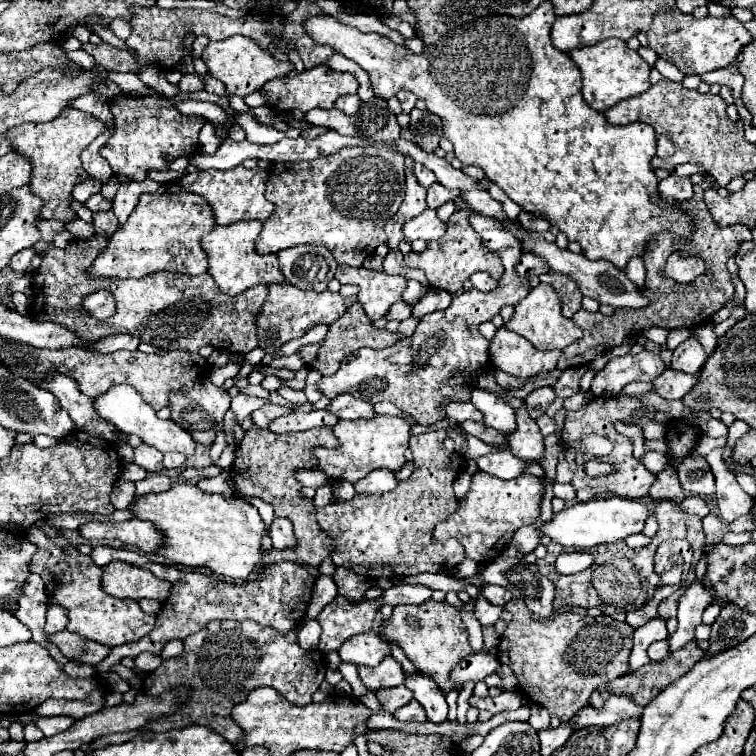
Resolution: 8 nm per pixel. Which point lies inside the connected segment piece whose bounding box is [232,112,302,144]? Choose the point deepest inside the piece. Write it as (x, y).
(255, 131)

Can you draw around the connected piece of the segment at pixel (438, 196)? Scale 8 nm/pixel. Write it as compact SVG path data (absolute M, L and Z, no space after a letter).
M434 182L430 188L428 188L428 208L440 208L444 202L452 200L452 198L458 198L460 196L460 190L448 190L444 188L442 184Z

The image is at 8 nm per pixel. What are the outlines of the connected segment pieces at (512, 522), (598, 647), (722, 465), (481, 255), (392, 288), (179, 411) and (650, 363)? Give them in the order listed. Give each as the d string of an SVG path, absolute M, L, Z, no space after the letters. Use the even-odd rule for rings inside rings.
M476 472L472 476L470 490L466 492L464 500L458 502L458 510L434 528L434 540L448 540L456 538L464 544L466 558L488 564L494 562L504 552L504 544L510 542L512 534L524 526L534 524L540 514L540 498L542 498L542 480L536 476L518 476L514 480L500 480L486 472Z
M512 598L504 610L508 610L514 620L508 624L506 632L500 638L498 646L498 660L508 664L514 676L518 678L518 686L528 696L530 702L544 706L550 714L556 714L562 722L570 720L580 708L584 708L590 700L590 694L596 690L598 684L610 682L618 676L630 674L628 656L632 652L632 634L634 628L626 622L618 622L610 616L580 616L576 612L556 614L552 620L538 622L532 618L528 608L522 600Z
M714 448L710 454L704 456L712 468L716 478L716 502L720 508L720 516L726 522L734 522L738 516L744 516L754 506L754 500L740 488L734 478L734 472L728 468L722 448Z
M464 208L464 210L456 210L450 220L448 220L448 230L446 234L440 238L440 240L430 240L426 244L426 250L424 252L410 252L404 256L404 262L406 266L414 266L414 268L420 268L424 270L428 282L432 288L442 288L450 294L456 294L462 284L468 280L468 276L472 276L474 272L488 272L490 276L494 276L496 280L502 276L504 268L502 268L502 262L500 262L500 256L492 250L488 250L482 240L480 240L480 234L470 226L468 218L470 218L472 210Z
M346 264L338 266L336 280L340 284L356 284L360 288L358 300L364 306L364 312L370 320L382 318L388 308L402 298L406 288L404 276L390 276L384 272L368 268L352 268Z
M208 378L206 380L200 380L196 384L192 384L192 388L186 388L186 392L174 392L174 396L170 398L170 410L172 410L172 420L184 428L198 444L212 444L212 440L216 438L218 430L222 428L222 420L224 420L224 414L226 410L230 408L230 394L228 390L220 388L220 386L214 386ZM224 398L226 398L226 406L224 406Z
M642 350L640 354L626 354L612 358L594 378L594 396L616 396L630 382L652 382L666 370L662 358L654 352Z

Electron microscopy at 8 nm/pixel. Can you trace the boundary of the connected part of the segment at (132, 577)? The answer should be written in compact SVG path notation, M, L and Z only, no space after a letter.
M114 560L108 566L104 566L102 588L114 598L154 598L158 602L164 602L172 586L168 584L168 580L156 578L150 570Z

